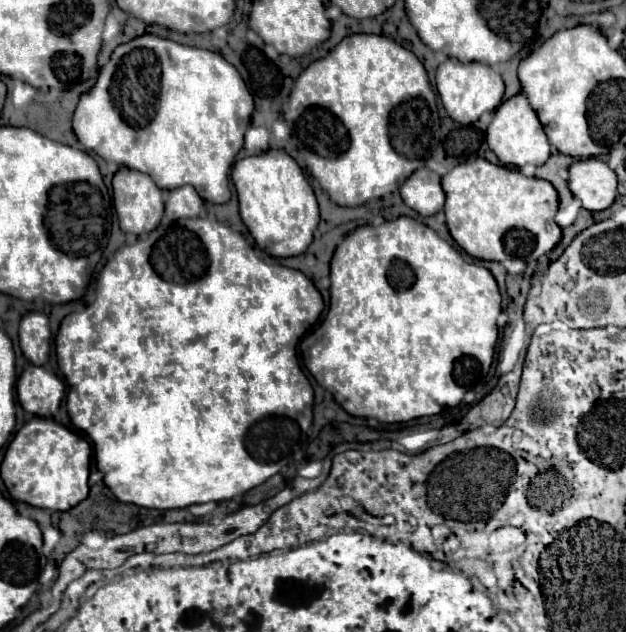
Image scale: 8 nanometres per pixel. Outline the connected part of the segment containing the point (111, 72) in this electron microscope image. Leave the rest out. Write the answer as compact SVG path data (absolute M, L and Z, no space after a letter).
M144 34L144 36L138 36L126 44L120 44L110 62L100 70L100 76L98 76L98 82L96 86L82 94L78 106L76 106L76 112L74 112L74 134L78 138L78 142L82 146L86 146L86 150L94 150L100 158L104 158L106 162L114 162L118 166L126 166L126 168L132 168L132 170L138 170L138 172L146 172L152 176L152 180L158 184L158 188L162 190L172 190L172 188L178 188L178 186L194 186L196 192L206 200L206 202L212 202L212 204L224 204L230 200L230 186L228 186L228 174L230 174L230 168L234 164L234 158L236 154L240 152L242 148L242 142L244 142L244 132L246 128L250 126L250 116L252 116L252 110L254 110L254 100L252 100L252 94L248 92L242 76L238 74L238 70L228 64L218 52L210 52L210 50L202 50L202 48L192 48L192 46L184 46L184 44L178 44L174 40L166 40L166 38L160 38L160 36L154 36L154 34Z

